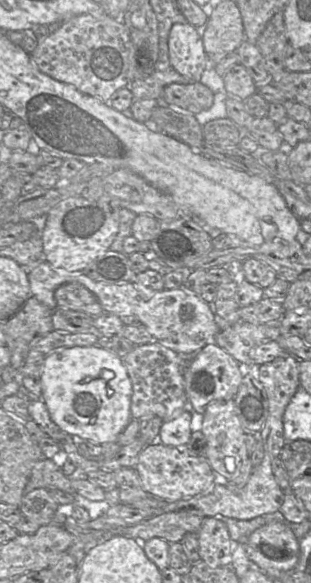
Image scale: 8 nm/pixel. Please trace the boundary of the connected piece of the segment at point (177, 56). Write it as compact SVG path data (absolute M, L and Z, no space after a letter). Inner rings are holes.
M175 23L168 39L169 60L173 68L191 81L200 81L209 64L200 29L189 24Z

